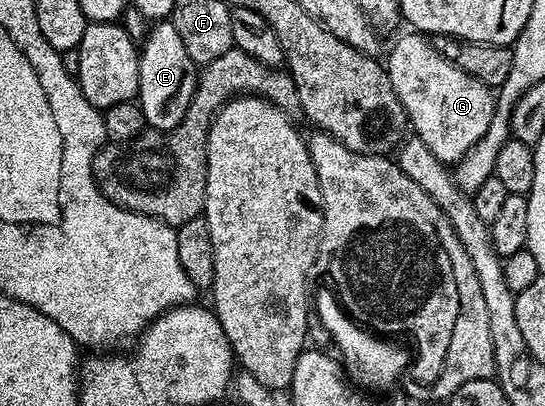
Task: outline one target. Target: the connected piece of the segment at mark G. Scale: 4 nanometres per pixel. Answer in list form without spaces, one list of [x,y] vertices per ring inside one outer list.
[[[407,31],[404,37],[397,38],[391,54],[385,60],[385,68],[397,99],[407,112],[407,120],[414,136],[419,137],[421,143],[425,143],[425,147],[429,147],[429,151],[433,151],[439,161],[458,163],[481,139],[481,135],[489,131],[489,123],[495,114],[496,94],[485,83],[473,79],[473,75],[461,71],[452,61],[441,56],[424,34]]]

